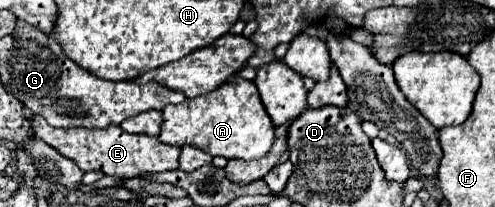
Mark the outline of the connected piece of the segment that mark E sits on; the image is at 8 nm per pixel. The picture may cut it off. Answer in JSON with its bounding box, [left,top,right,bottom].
[30,115,180,177]

